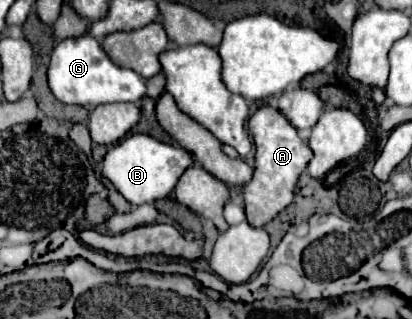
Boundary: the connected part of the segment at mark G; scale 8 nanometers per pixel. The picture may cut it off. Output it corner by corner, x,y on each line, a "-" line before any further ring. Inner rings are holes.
91,34
61,40
55,44
47,68
47,80
53,96
63,104
95,108
109,102
139,102
145,96
145,80
129,68
115,66
101,50
99,40
95,40

